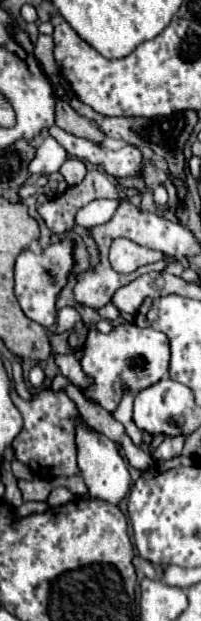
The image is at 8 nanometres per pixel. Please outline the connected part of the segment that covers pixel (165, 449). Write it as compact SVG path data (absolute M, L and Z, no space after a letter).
M171 437L167 439L167 443L163 441L155 451L153 451L153 461L155 463L163 463L163 461L169 461L177 455L181 455L181 449L183 449L183 437Z

